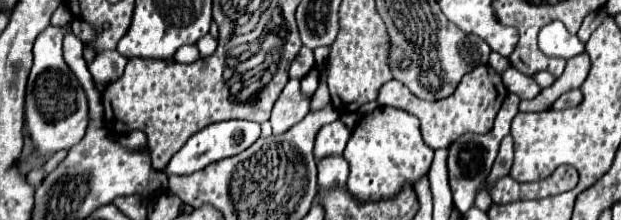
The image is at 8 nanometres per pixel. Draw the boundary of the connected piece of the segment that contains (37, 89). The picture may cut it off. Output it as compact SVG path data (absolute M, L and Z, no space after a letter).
M47 26L35 40L33 46L33 70L27 82L27 98L25 98L25 114L27 114L27 128L31 140L39 154L49 156L63 148L73 148L87 130L89 124L89 104L85 90L81 88L77 76L69 70L63 60L61 40L65 30Z

